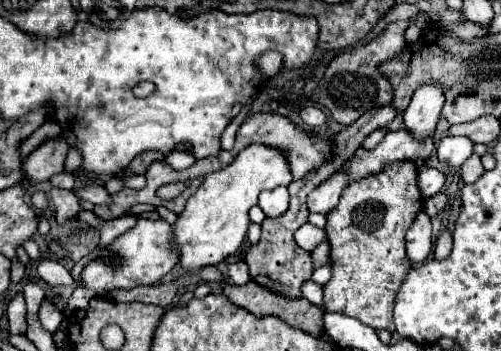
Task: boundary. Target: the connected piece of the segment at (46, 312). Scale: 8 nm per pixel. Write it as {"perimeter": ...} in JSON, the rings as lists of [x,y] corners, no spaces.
{"perimeter":[[[45,299],[38,311],[38,318],[43,328],[54,334],[63,320],[63,315],[53,303]]]}

